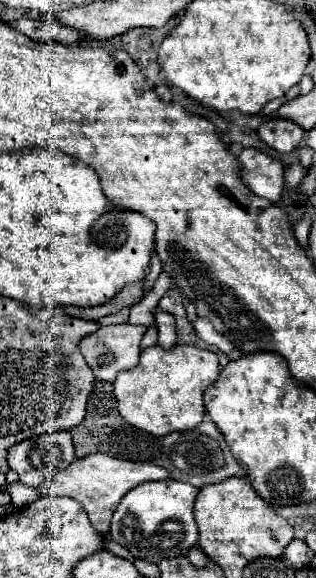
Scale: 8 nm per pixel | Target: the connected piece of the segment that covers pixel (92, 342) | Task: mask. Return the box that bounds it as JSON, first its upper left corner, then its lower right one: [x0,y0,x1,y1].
[78,324,148,382]

